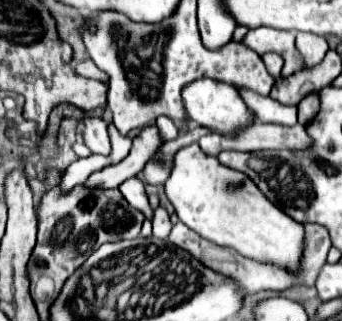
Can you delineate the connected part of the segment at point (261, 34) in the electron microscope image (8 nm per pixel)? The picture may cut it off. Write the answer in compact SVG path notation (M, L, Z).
M257 27L257 29L249 29L247 35L243 37L243 43L256 51L260 56L265 53L279 53L285 59L283 77L289 77L291 73L295 73L299 69L301 57L295 49L295 33L297 31L281 31L281 29L273 29L273 27Z

